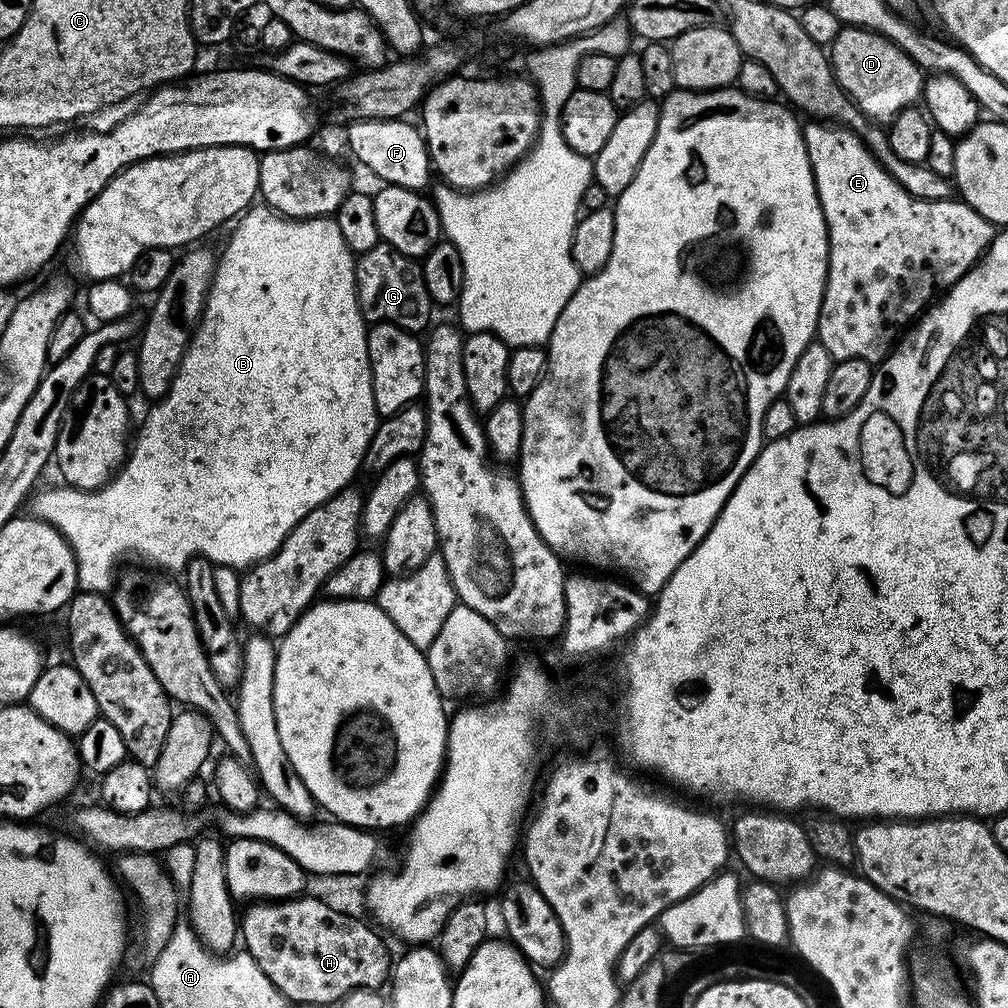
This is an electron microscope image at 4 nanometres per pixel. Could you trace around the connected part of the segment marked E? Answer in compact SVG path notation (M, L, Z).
M808 122L808 124L805 123L803 125L802 131L804 134L804 145L808 151L810 166L812 167L812 177L816 183L816 193L820 199L824 221L828 227L828 277L824 287L820 321L816 327L818 343L826 346L826 350L832 355L833 361L867 360L869 364L875 366L892 353L894 345L901 339L905 329L937 299L938 294L951 288L953 284L957 284L983 257L984 253L988 251L988 247L992 244L994 225L986 218L982 218L982 214L975 212L974 209L959 198L923 200L922 198L911 196L881 166L879 160L869 152L868 145L851 128L845 128L831 122Z

